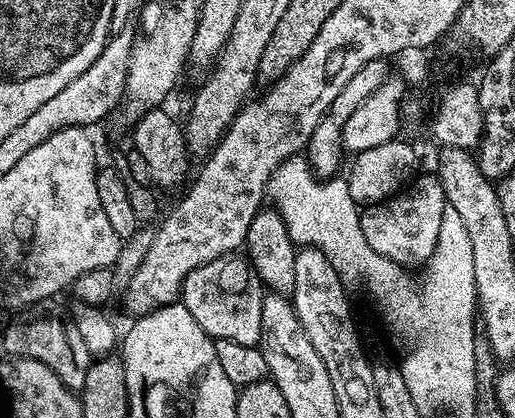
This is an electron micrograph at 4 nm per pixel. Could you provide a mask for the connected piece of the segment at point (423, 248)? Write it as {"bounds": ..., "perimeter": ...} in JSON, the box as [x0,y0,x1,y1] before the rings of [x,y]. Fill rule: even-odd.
{"bounds":[360,174,448,266],"perimeter":[[[419,174],[402,191],[379,204],[368,204],[360,211],[361,234],[365,234],[365,242],[369,242],[377,254],[404,266],[423,266],[437,246],[437,238],[441,234],[441,218],[445,218],[448,206],[447,195],[438,175]]]}

